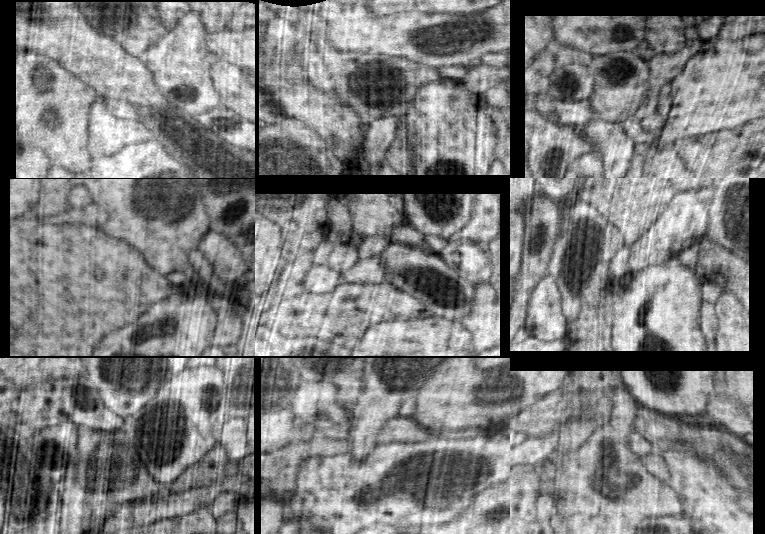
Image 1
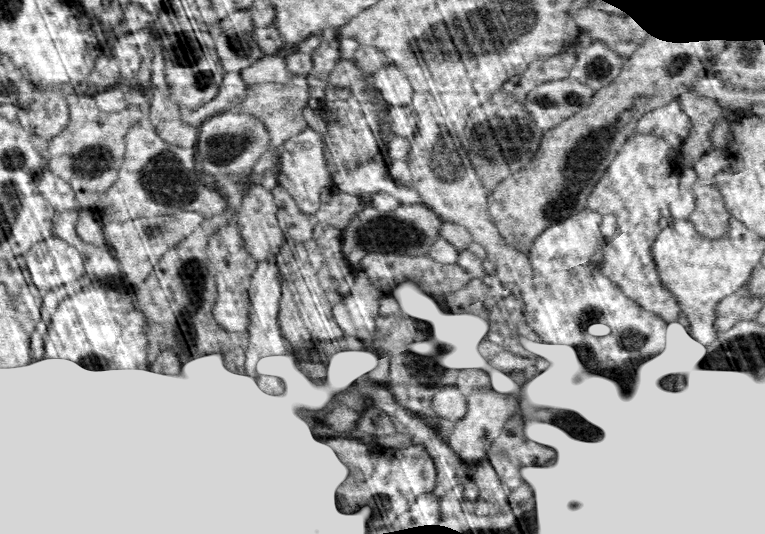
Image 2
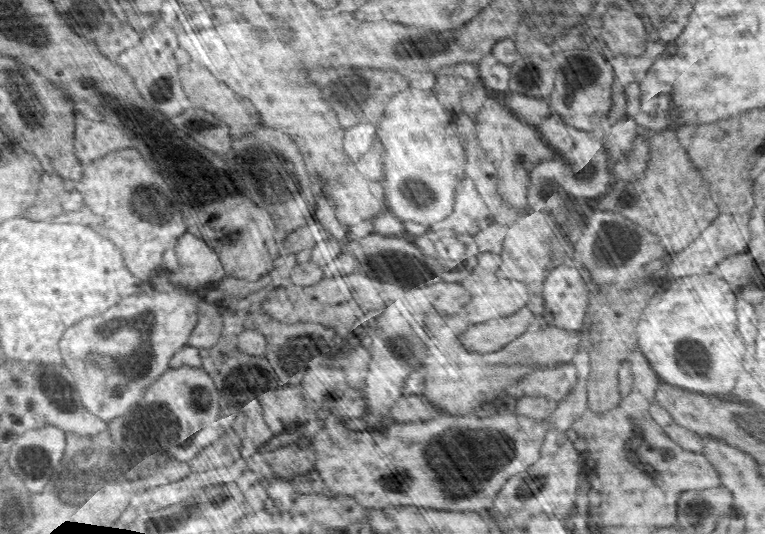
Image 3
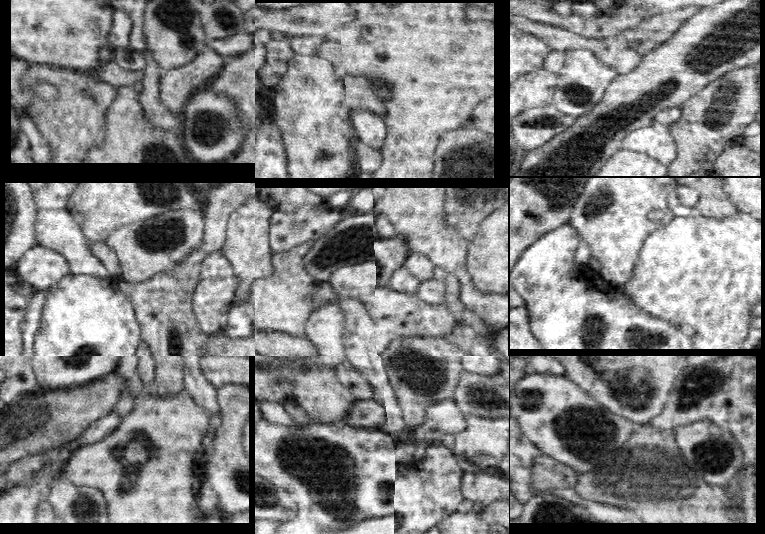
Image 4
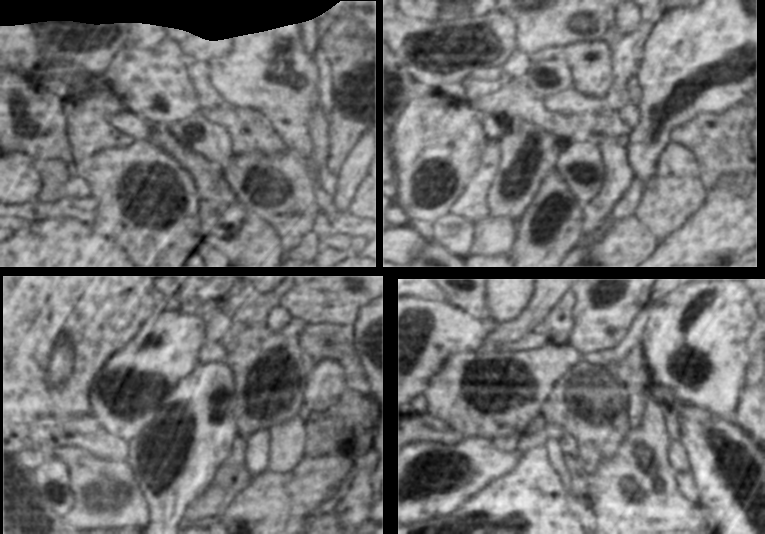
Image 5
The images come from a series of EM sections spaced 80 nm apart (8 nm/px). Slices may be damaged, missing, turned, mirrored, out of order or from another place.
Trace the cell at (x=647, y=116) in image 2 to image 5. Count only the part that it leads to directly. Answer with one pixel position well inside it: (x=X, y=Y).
(x=89, y=125)

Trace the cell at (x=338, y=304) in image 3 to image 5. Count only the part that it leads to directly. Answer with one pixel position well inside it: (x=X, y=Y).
(x=332, y=299)

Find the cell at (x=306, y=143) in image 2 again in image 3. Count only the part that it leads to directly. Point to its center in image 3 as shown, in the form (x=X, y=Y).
(x=471, y=214)

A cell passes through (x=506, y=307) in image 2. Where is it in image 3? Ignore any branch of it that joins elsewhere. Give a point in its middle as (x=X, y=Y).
(x=207, y=333)

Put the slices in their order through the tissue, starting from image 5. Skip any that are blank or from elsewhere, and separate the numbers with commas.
5, 1, 3, 4, 2

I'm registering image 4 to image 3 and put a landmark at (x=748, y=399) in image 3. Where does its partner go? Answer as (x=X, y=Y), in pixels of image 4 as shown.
(x=26, y=392)

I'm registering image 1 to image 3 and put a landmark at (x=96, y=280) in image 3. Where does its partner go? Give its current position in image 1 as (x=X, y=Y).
(x=116, y=285)

